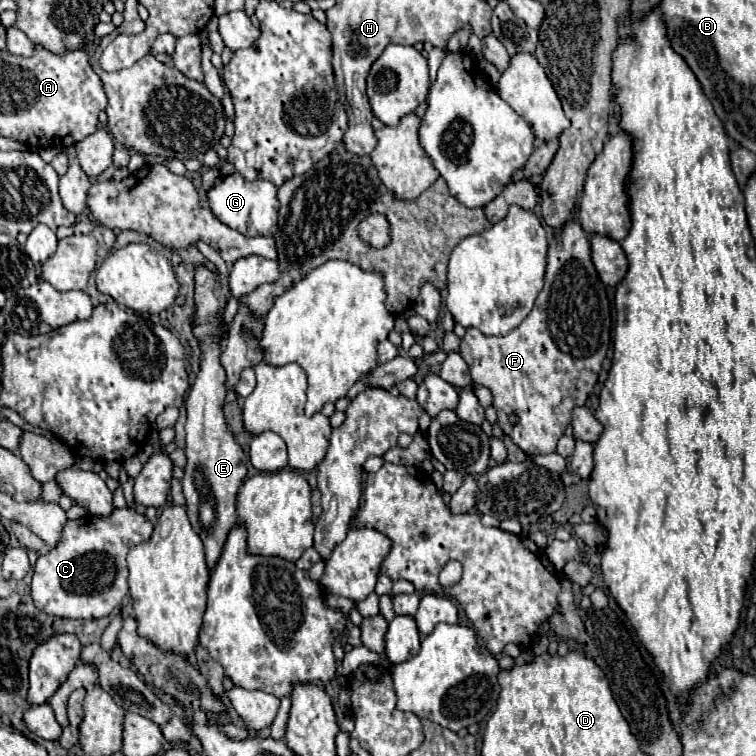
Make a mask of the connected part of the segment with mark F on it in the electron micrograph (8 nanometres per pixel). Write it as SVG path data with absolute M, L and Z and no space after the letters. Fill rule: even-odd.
M574 218L560 232L556 232L554 240L550 242L544 288L526 320L500 338L484 336L480 330L468 328L460 344L460 354L470 364L472 384L486 386L492 392L492 406L498 412L498 424L502 432L528 454L552 454L556 452L558 438L564 434L572 420L572 410L576 406L584 406L594 384L598 382L598 370L610 346L610 326L612 318L606 288L594 270L588 234ZM512 412L516 412L520 418L516 426L510 426L508 422L508 416Z

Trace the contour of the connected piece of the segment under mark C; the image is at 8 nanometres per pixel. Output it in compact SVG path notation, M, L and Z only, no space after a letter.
M130 508L114 510L108 518L86 514L78 520L68 520L60 544L42 554L34 566L30 588L36 608L50 616L82 620L112 614L128 592L128 570L124 570L126 554L136 544L146 542L152 530L154 524Z

